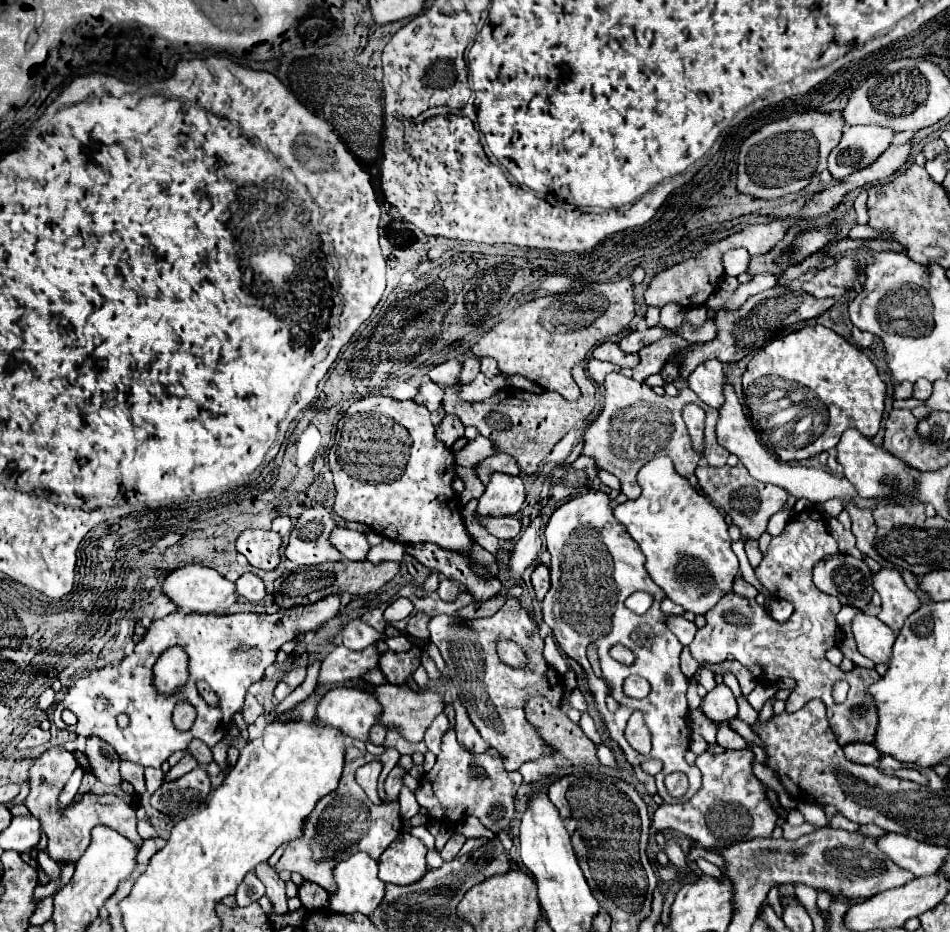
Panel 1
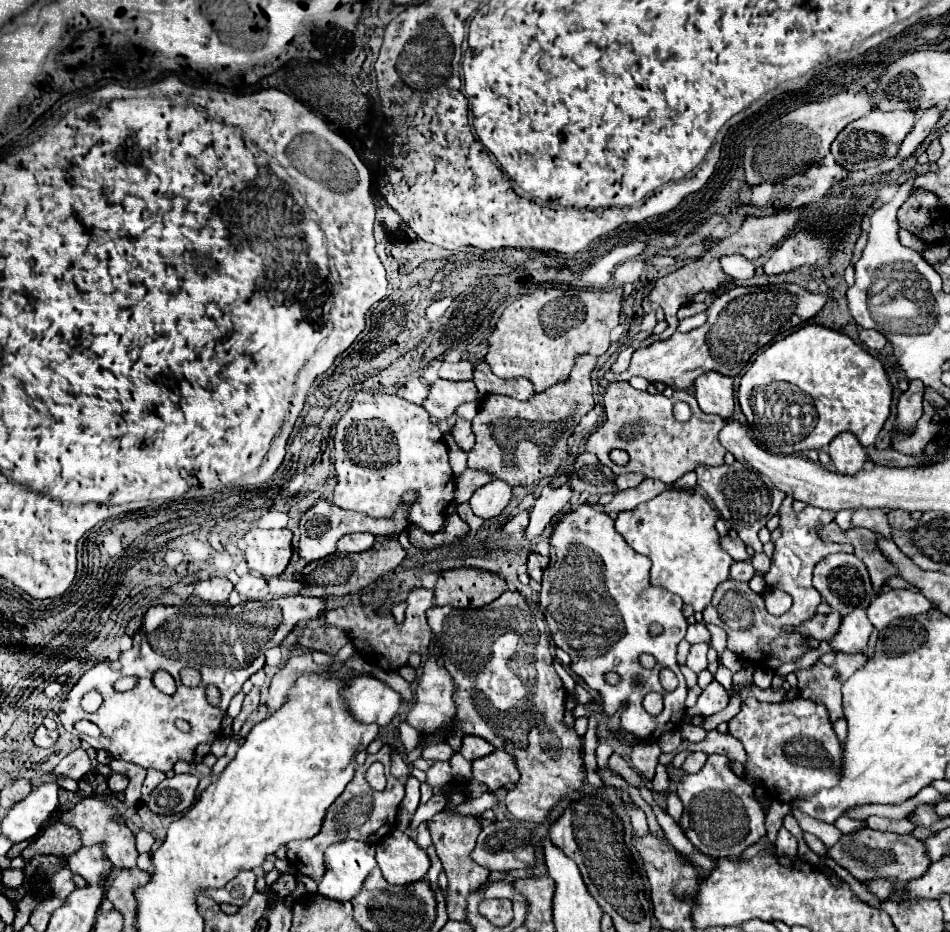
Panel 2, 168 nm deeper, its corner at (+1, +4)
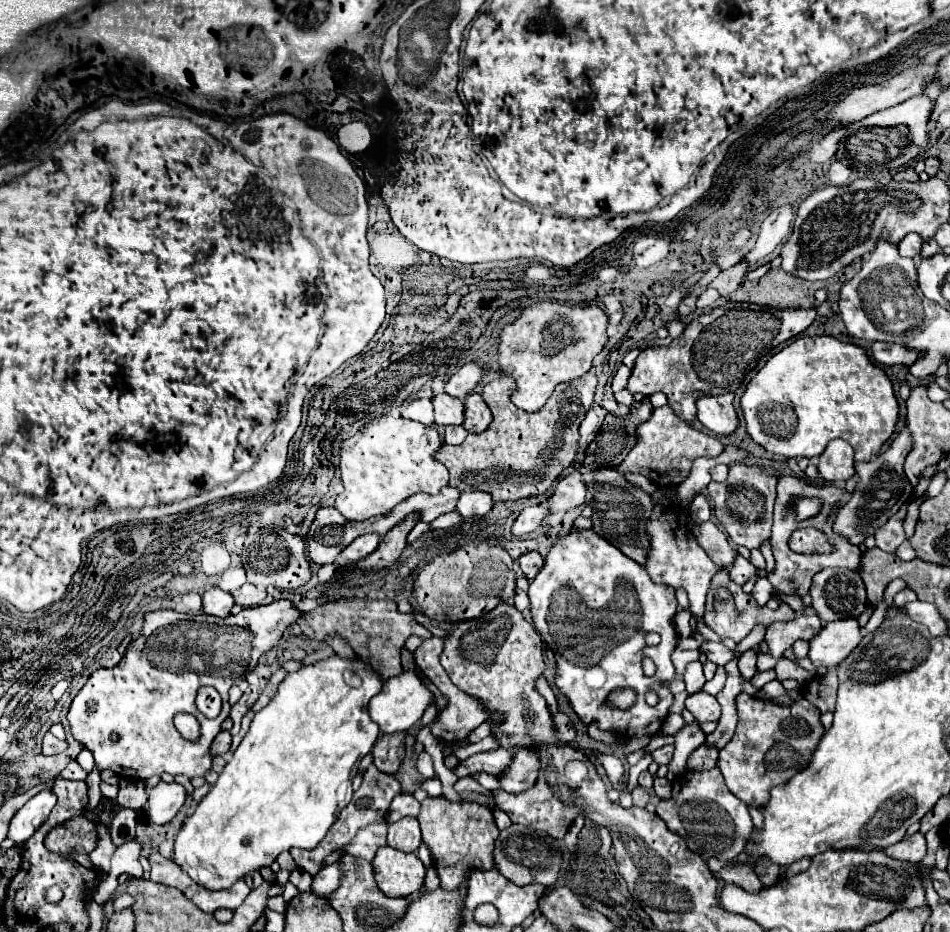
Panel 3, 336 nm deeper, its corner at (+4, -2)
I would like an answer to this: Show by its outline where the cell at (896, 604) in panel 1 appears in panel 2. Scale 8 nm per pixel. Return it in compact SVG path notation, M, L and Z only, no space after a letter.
M892 590L888 594L880 594L868 606L868 620L876 630L884 630L892 620L904 616L916 616L928 612L932 608L930 600L924 594L910 590Z

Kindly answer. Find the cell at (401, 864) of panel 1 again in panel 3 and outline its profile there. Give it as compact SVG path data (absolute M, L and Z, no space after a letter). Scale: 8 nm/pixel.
M391 846L377 850L373 858L373 870L377 886L391 898L411 896L413 892L421 890L425 880L423 862L415 854L401 852Z

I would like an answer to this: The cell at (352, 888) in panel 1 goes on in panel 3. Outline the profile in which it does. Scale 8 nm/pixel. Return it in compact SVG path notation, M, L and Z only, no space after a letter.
M343 856L337 858L337 862L329 864L329 866L323 866L315 876L313 876L313 884L311 884L311 890L317 894L317 896L323 896L323 898L329 898L329 894L333 894L333 890L337 890L341 878L343 878Z

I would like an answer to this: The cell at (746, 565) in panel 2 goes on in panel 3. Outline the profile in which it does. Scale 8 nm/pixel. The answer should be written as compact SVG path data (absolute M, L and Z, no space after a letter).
M737 556L735 562L733 562L733 566L731 566L731 570L729 570L729 578L731 578L733 582L737 582L737 584L743 586L747 580L755 578L757 572L759 572L759 570L757 570L749 560L745 560L743 556Z

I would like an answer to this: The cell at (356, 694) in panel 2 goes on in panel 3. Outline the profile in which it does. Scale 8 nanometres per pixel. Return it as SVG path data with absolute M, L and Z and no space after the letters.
M403 672L383 682L381 692L369 700L367 710L371 720L381 728L383 734L393 734L393 732L403 732L411 728L423 716L429 702L431 702L431 692L423 686L423 682L413 672Z

